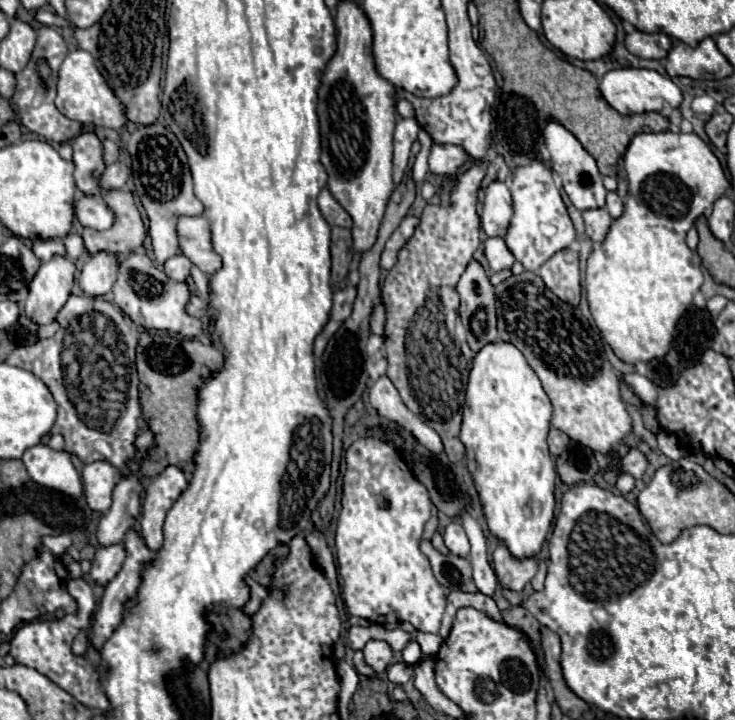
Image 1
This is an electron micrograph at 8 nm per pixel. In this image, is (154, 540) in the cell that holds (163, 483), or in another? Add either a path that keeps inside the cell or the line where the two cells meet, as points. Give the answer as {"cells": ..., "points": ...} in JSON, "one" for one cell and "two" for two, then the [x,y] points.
{"cells":"one","points":[[154,488]]}

